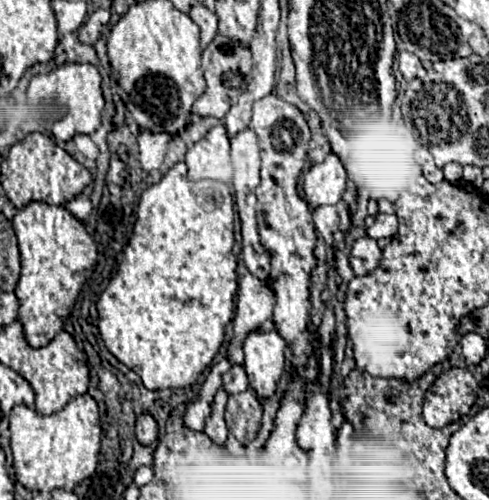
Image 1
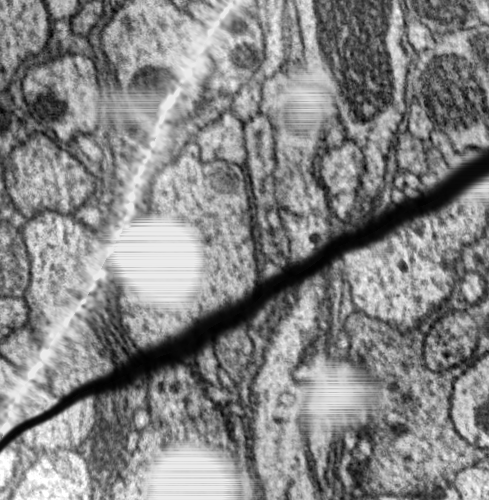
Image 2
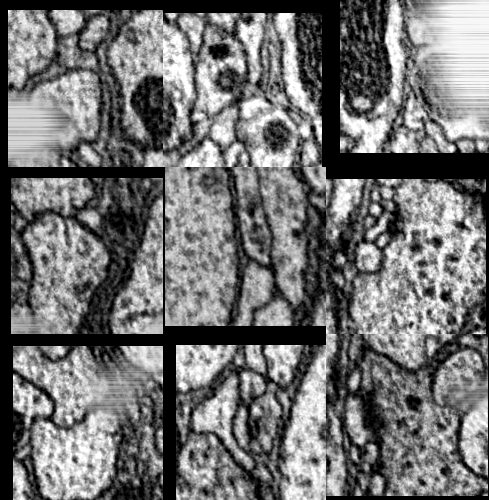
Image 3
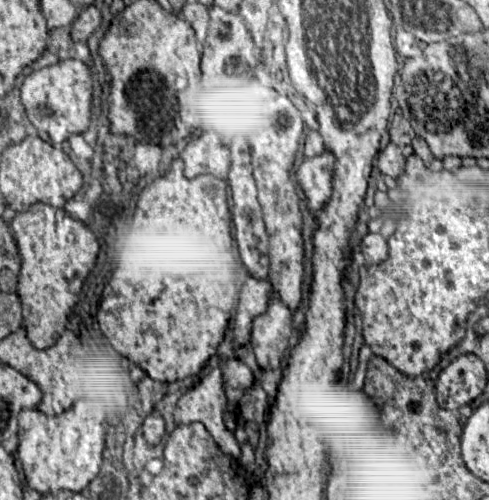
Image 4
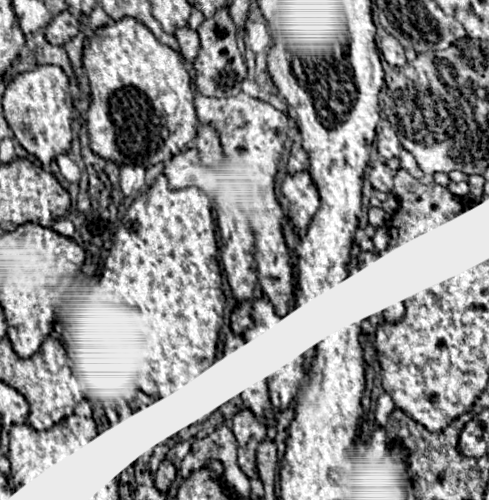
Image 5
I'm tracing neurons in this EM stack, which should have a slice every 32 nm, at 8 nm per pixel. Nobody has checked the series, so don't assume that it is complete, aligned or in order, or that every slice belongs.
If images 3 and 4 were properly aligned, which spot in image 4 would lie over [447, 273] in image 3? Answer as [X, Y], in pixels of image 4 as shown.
[451, 261]

